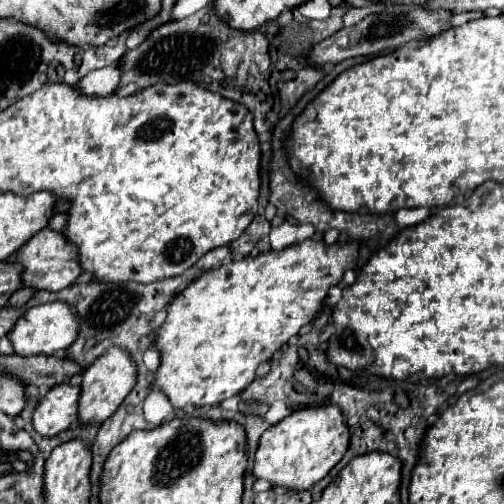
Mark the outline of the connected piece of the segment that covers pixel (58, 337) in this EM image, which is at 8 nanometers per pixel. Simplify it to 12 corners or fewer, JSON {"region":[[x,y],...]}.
{"region":[[55,301],[27,309],[9,339],[15,355],[55,355],[77,317]]}

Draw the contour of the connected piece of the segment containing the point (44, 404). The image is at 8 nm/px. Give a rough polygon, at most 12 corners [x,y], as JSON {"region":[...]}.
{"region":[[79,385],[37,403],[33,429],[53,437],[77,421]]}

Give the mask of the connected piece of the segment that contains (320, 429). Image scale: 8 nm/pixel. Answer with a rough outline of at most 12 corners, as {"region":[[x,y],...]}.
{"region":[[303,407],[259,439],[253,477],[311,489],[349,445],[339,407]]}

